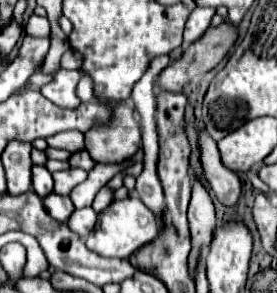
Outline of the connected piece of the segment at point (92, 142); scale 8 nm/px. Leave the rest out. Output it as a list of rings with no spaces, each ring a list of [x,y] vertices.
[[[108,103],[110,107],[118,107],[114,111],[114,119],[108,127],[96,127],[86,133],[90,157],[96,163],[122,163],[134,157],[142,149],[140,129],[134,123],[134,115],[128,103]]]

